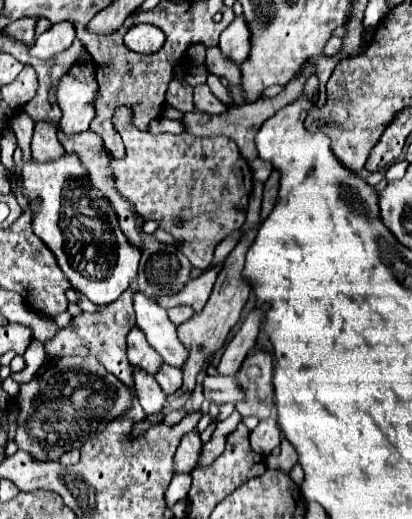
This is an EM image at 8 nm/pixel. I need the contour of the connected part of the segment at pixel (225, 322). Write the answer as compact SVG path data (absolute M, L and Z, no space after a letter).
M255 229L249 231L237 243L237 247L227 255L227 259L223 263L223 269L217 275L217 281L213 285L213 291L211 291L205 307L199 313L195 313L189 321L185 321L185 323L181 323L177 327L177 335L183 341L183 347L189 351L189 389L187 389L189 393L195 387L195 379L197 379L199 371L203 369L205 359L213 357L225 345L225 339L227 339L231 327L239 321L241 311L243 311L243 307L245 307L245 303L249 299L249 285L243 281L241 271L243 271L243 263L245 263L245 253L247 253L249 245L253 243L255 233L257 233Z

